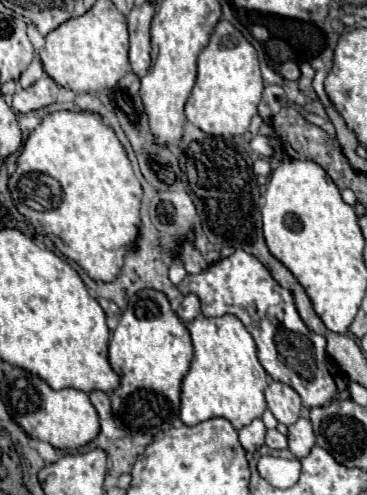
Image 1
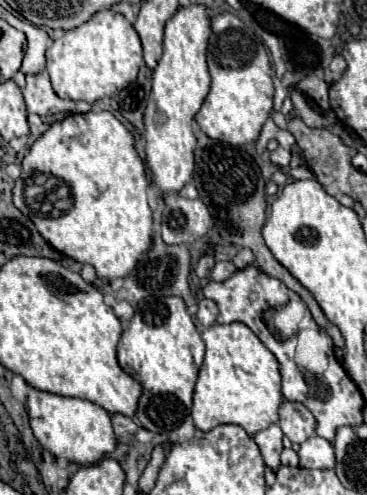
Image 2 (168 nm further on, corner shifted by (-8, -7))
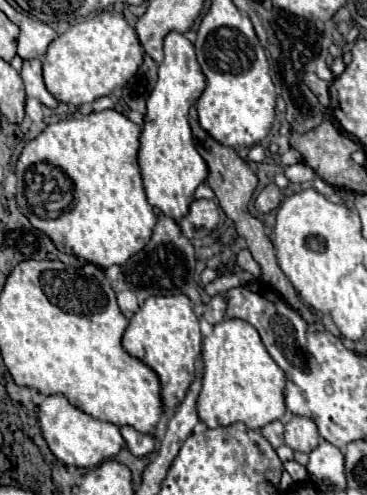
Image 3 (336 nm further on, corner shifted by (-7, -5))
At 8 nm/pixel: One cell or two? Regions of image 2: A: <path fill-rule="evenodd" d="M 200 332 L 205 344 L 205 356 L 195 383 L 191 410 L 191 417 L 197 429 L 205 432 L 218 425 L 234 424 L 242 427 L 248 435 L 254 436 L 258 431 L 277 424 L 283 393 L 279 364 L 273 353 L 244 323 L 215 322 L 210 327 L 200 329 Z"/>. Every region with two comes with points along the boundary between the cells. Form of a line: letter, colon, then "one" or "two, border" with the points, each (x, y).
A: one

